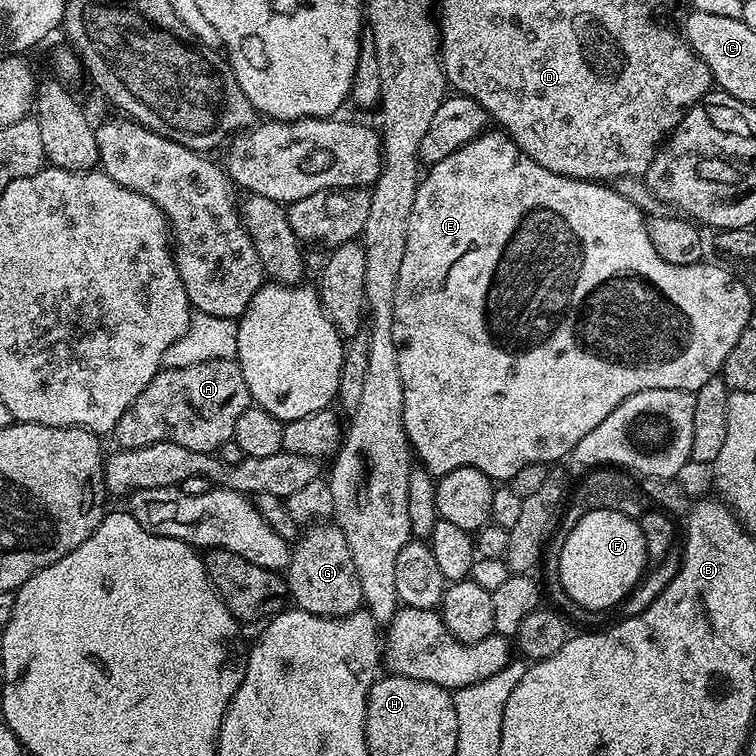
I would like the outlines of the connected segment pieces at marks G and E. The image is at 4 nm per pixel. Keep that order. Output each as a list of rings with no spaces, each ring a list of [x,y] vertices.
[[[316,522],[299,533],[290,548],[286,581],[291,603],[311,616],[349,616],[364,602],[350,546],[344,531],[332,522]]]
[[[492,131],[481,132],[454,150],[454,154],[442,158],[442,162],[431,165],[425,176],[423,173],[416,186],[414,210],[410,210],[406,254],[402,254],[398,286],[394,290],[392,337],[398,346],[398,374],[402,374],[404,429],[415,459],[433,478],[450,474],[450,470],[477,468],[494,482],[510,482],[522,466],[551,465],[552,460],[567,457],[610,410],[642,390],[682,390],[695,394],[723,369],[726,354],[734,350],[734,342],[750,326],[748,319],[752,316],[752,296],[734,273],[709,262],[674,266],[658,258],[658,250],[650,246],[645,214],[616,192],[615,187],[554,174],[546,166],[538,166],[507,132]]]

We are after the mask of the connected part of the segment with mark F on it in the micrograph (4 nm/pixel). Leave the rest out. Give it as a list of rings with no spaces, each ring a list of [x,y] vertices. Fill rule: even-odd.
[[[594,510],[575,522],[577,524],[569,530],[560,548],[560,584],[565,594],[580,608],[593,608],[596,612],[612,608],[639,582],[648,560],[646,542],[639,523],[633,517],[618,514],[614,510]]]

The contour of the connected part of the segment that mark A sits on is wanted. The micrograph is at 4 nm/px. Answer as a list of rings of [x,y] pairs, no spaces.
[[[232,358],[215,360],[199,360],[197,364],[186,364],[182,368],[164,368],[156,373],[156,377],[138,394],[138,398],[118,418],[114,439],[120,448],[141,448],[154,442],[178,442],[178,446],[186,446],[186,450],[215,453],[222,442],[232,439],[234,422],[242,418],[242,414],[253,403],[250,390],[246,386],[246,378],[242,378],[240,365]]]

